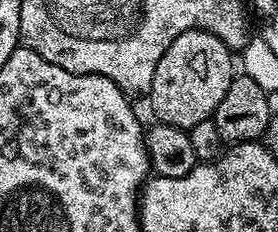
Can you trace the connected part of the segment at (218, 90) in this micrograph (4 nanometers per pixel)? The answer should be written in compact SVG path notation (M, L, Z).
M187 31L178 37L162 53L162 61L154 69L154 81L150 85L146 102L159 122L189 131L198 121L213 118L218 101L226 97L234 78L232 71L233 52L214 33L209 31Z

